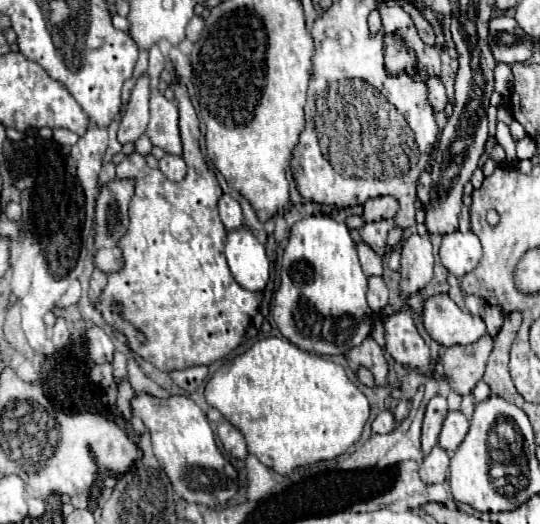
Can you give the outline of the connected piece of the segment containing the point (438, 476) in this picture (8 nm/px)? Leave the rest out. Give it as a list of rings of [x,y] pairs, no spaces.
[[[435,446],[421,464],[421,470],[419,470],[421,480],[427,484],[437,484],[445,480],[447,472],[449,472],[449,456],[443,448]]]

